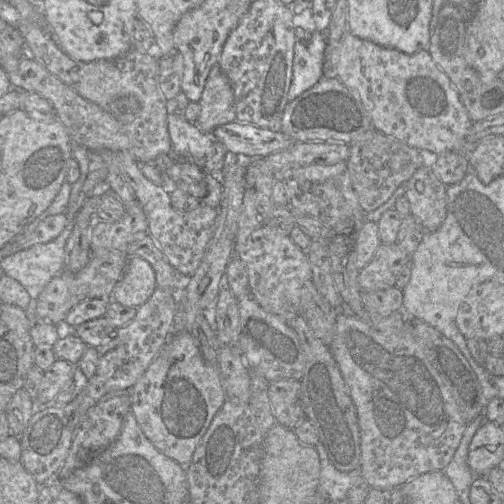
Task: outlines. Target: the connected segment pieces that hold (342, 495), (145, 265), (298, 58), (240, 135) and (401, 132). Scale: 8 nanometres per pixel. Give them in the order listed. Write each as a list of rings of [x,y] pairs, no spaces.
[[[321,442],[315,446],[320,459],[320,477],[318,490],[320,495],[326,495],[330,500],[338,503],[347,498],[353,482],[361,475],[361,470],[345,473],[337,470],[330,462],[327,452]]]
[[[129,257],[125,272],[113,290],[112,300],[126,307],[139,308],[156,288],[156,275],[151,264],[141,257]]]
[[[314,30],[308,44],[302,44],[296,38],[288,102],[313,87],[324,76],[326,47],[326,33],[317,30]]]
[[[237,120],[221,125],[209,134],[224,145],[229,155],[241,159],[263,158],[295,144],[281,131],[273,131]]]
[[[347,31],[335,46],[327,49],[327,59],[335,76],[359,97],[375,130],[416,148],[426,156],[447,152],[467,154],[467,149],[472,148],[468,146],[468,136],[474,122],[449,77],[434,62],[428,50],[406,54],[360,39]]]

